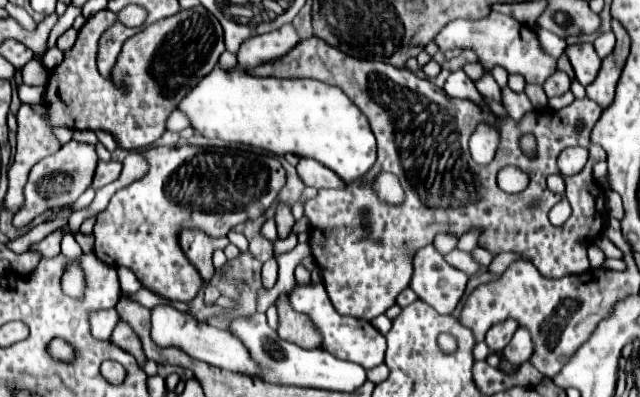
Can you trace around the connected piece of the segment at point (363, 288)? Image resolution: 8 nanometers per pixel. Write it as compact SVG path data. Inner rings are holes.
M310 37L300 41L284 57L262 63L246 73L288 79L312 77L336 85L370 119L370 127L378 141L378 159L374 167L362 179L354 179L342 189L318 191L318 195L304 207L304 213L312 223L312 257L338 313L372 321L390 309L396 303L398 293L408 287L414 251L430 245L438 233L462 237L470 229L480 229L478 247L490 253L516 253L550 279L584 273L590 267L586 247L602 233L608 221L604 191L592 175L594 163L606 159L602 147L590 145L590 131L602 113L598 103L584 97L558 111L530 111L520 121L512 117L496 117L500 119L498 129L502 133L496 159L490 165L474 165L468 151L468 139L474 125L486 121L484 117L488 117L488 113L474 101L448 97L444 89L428 79L416 77L408 69L398 69L380 61L354 59L332 45L326 45L318 37ZM578 119L586 123L582 133L576 133L574 129ZM526 131L536 135L536 161L526 159L518 147L518 139ZM574 145L590 151L588 163L578 175L564 177L564 195L554 193L548 189L546 177L558 175L556 157L562 149ZM506 165L516 165L530 173L530 185L518 195L504 193L496 185L496 173ZM380 171L390 171L402 181L402 187L406 189L406 205L402 205L402 209L386 209L386 205L378 205L374 193L370 193L370 181ZM534 199L540 199L540 207L530 209ZM562 199L570 203L572 215L564 225L556 227L550 223L548 211ZM362 213L368 215L364 227L360 223Z

